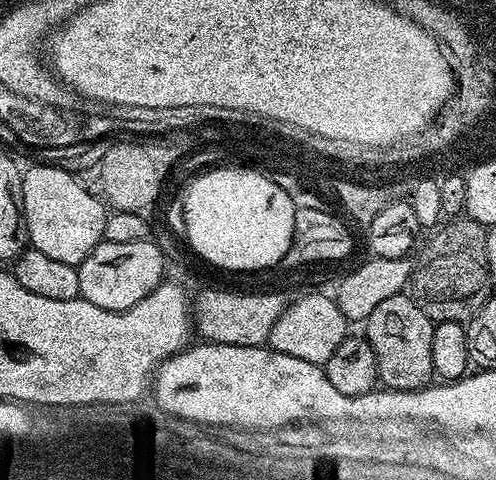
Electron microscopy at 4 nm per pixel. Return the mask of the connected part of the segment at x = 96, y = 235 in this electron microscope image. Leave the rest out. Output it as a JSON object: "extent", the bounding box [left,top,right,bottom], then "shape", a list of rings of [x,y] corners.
{"extent":[23,163,108,266],"shape":[[[36,163],[32,169],[24,168],[23,174],[23,223],[30,248],[41,251],[41,255],[49,255],[49,259],[57,259],[57,263],[69,263],[79,266],[103,240],[105,219],[108,210],[102,200],[91,192],[90,188],[76,174],[59,170],[55,166]]]}

